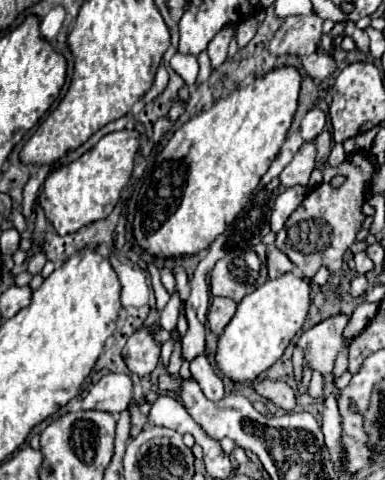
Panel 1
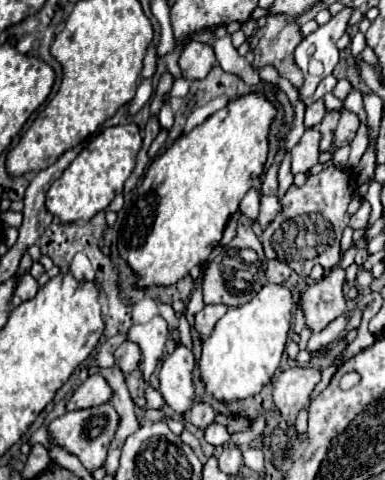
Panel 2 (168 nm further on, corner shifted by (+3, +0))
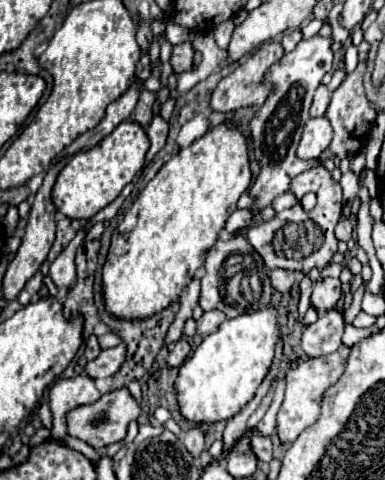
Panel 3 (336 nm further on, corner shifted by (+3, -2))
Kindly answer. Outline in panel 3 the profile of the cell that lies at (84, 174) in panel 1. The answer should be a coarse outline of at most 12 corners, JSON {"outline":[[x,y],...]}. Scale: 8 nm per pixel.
{"outline":[[121,122],[75,154],[55,208],[93,218],[143,168],[149,138]]}

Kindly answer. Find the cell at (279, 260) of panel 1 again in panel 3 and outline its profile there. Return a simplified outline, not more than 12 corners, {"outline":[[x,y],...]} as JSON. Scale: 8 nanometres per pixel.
{"outline":[[271,270],[273,288],[289,292],[295,284],[295,272],[291,270]]}

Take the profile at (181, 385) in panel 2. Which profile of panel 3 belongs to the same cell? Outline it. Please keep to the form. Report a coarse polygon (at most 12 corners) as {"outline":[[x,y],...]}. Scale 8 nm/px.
{"outline":[[177,340],[169,352],[169,366],[181,366],[191,352],[187,340]]}

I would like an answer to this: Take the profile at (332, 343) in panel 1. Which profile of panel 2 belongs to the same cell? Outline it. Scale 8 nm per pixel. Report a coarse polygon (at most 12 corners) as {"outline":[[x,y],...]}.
{"outline":[[335,266],[301,296],[305,326],[321,332],[345,314],[345,270]]}

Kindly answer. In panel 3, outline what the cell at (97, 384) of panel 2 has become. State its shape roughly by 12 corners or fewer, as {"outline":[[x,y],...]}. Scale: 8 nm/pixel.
{"outline":[[85,374],[49,390],[51,436],[67,436],[67,412],[93,404],[101,392]]}

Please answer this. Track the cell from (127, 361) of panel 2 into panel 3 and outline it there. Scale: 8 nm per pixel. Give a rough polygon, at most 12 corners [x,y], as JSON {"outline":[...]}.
{"outline":[[125,346],[101,350],[83,372],[109,378],[125,362]]}

